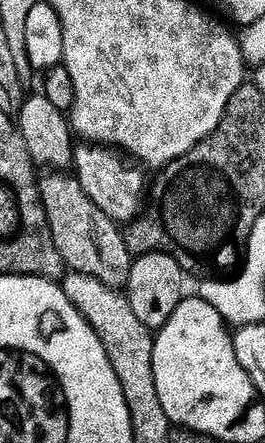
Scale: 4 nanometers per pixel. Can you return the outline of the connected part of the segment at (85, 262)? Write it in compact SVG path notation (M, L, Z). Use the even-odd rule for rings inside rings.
M63 171L48 172L48 177L40 176L39 194L45 207L47 222L51 228L51 238L65 262L68 270L84 273L93 279L101 279L110 289L122 290L131 274L133 254L127 246L124 230L116 221L109 219L81 187L74 176Z

